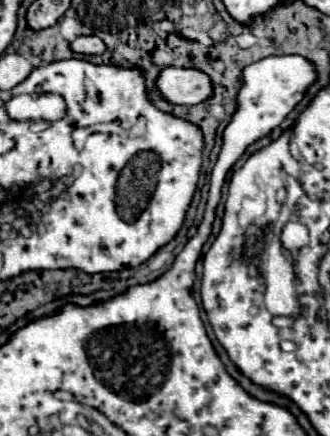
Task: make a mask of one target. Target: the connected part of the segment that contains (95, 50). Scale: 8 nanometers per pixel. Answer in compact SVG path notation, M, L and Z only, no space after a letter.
M78 36L70 44L70 48L72 48L72 52L84 54L84 56L88 56L88 54L102 54L106 50L104 42L98 36Z

